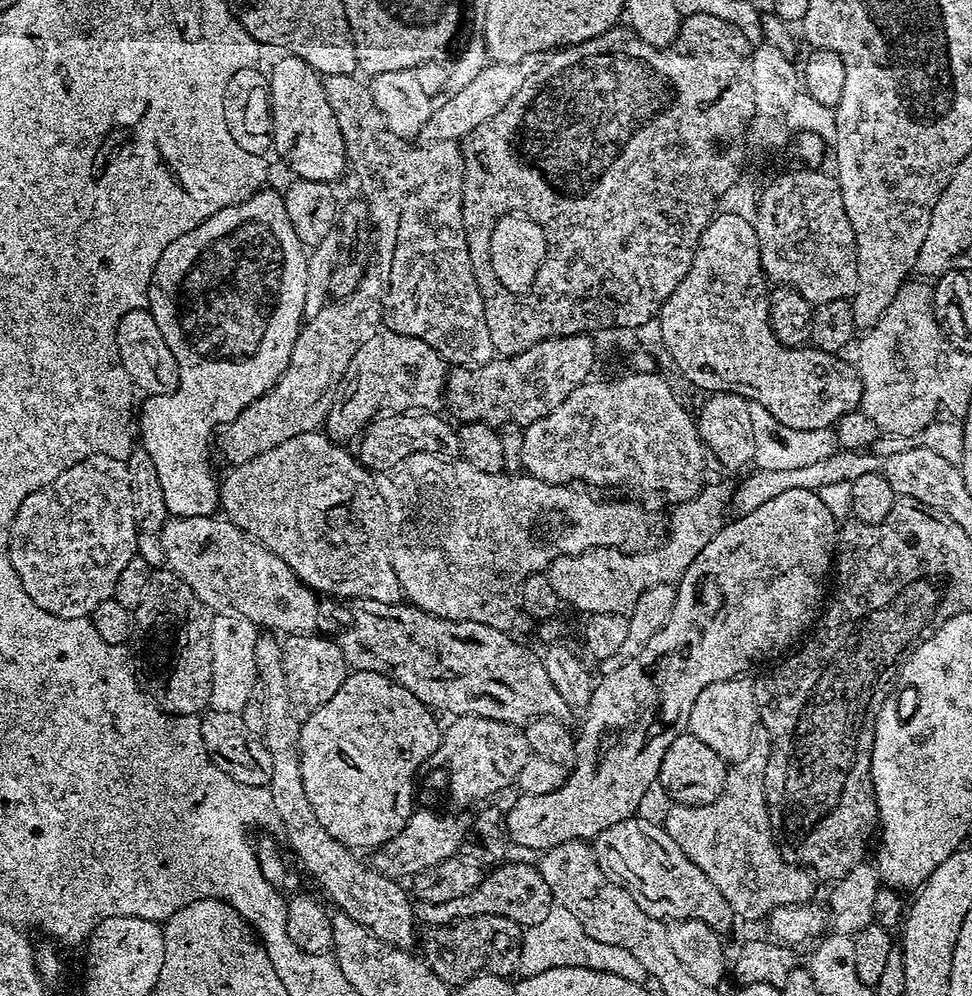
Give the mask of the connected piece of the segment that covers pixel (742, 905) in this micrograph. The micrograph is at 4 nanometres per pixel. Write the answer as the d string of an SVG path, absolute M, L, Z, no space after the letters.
M758 726L752 735L750 754L729 767L726 786L722 786L722 794L718 794L714 802L697 808L676 804L665 814L664 820L662 819L662 827L668 831L670 838L674 838L682 854L686 854L686 858L690 858L690 862L694 862L694 866L698 866L698 870L702 870L702 874L706 874L706 878L710 878L710 882L718 886L722 898L726 898L733 913L744 920L756 920L759 916L760 919L766 918L775 908L807 904L816 892L817 881L812 873L788 863L780 853L776 837L772 834L764 793L766 762L770 758L771 749L772 743L767 730Z

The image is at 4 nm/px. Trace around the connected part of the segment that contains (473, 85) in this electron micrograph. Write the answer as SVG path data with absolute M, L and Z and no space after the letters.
M535 52L513 64L488 62L462 90L450 95L442 106L433 108L430 118L426 118L426 123L422 125L419 139L425 145L447 140L463 141L470 134L470 130L475 130L482 126L482 122L494 118L494 114L498 114L498 110L502 110L502 106L506 106L506 102L510 102L510 98L514 98L518 90L522 90L522 82L526 82L526 78L533 76L543 66L545 59L545 53Z

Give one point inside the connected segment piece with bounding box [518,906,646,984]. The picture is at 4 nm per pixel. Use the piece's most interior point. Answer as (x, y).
(558, 941)

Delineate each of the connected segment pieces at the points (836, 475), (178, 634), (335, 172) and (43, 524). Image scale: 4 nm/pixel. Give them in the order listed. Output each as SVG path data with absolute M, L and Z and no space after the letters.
M839 449L832 456L828 456L823 458L823 460L817 461L817 463L813 463L813 465L799 469L791 469L789 471L755 469L738 486L735 485L729 504L729 515L734 518L739 518L746 514L752 514L763 503L770 502L771 499L786 493L788 490L810 489L812 491L820 491L822 486L828 486L831 483L844 481L852 483L858 478L862 478L865 474L881 471L883 466L884 457L874 455L870 450L860 452Z
M152 570L142 602L132 612L130 659L136 685L172 718L199 717L212 699L212 616L204 603L171 570Z
M291 54L281 55L281 60L272 64L272 72L267 73L268 94L272 97L272 142L274 152L288 163L293 177L314 182L336 182L346 172L344 143L342 130L338 126L338 118L334 118L334 110L330 110L330 102L326 102L326 90L320 73L314 71L302 58Z
M94 454L70 466L66 474L58 474L50 486L30 494L30 498L18 506L8 531L8 561L12 563L22 582L22 590L26 590L34 606L69 620L91 617L94 606L113 599L118 574L122 574L126 562L137 555L138 529L130 503L131 490L132 476L125 461L117 456Z

